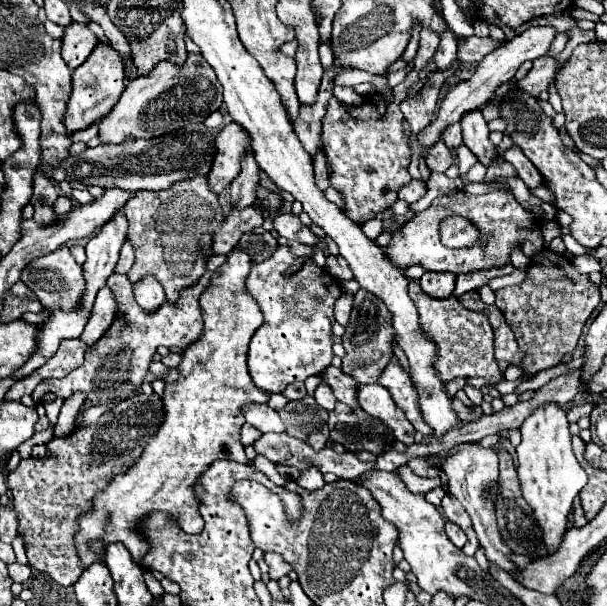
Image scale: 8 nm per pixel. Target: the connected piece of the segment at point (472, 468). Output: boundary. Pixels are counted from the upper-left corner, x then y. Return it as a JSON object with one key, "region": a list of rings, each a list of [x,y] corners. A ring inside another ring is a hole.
{"region":[[[463,443],[463,445],[455,445],[457,453],[453,453],[451,457],[445,459],[443,463],[443,471],[447,473],[449,481],[449,493],[453,497],[457,497],[463,507],[467,509],[471,521],[473,521],[473,529],[477,533],[477,539],[479,543],[483,545],[485,549],[485,555],[489,561],[497,563],[499,567],[503,567],[505,571],[513,571],[515,569],[515,563],[511,563],[507,557],[511,555],[511,549],[503,543],[501,535],[499,535],[499,529],[497,529],[497,523],[495,523],[495,511],[493,511],[493,503],[491,499],[485,497],[485,487],[489,483],[493,483],[499,475],[499,461],[497,461],[497,453],[493,449],[485,449],[481,447],[479,443]]]}

